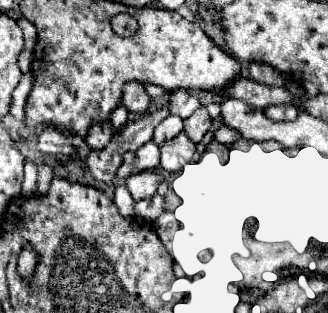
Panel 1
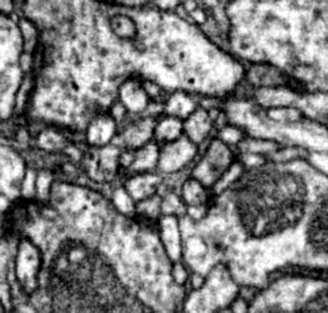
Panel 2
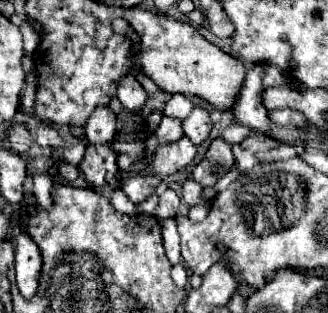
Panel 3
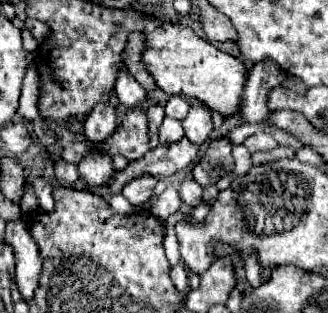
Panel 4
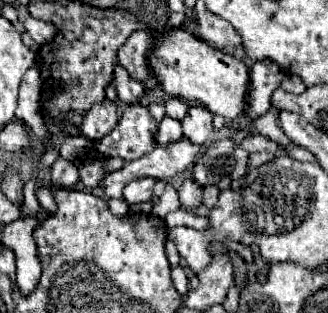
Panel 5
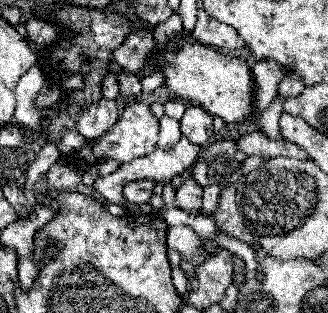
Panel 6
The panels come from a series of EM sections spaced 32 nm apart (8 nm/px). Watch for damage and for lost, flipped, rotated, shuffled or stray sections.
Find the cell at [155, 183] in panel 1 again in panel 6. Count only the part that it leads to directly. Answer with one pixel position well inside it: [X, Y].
[139, 192]

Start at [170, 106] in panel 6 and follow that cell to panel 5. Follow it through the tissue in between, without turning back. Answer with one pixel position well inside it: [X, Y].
[177, 108]

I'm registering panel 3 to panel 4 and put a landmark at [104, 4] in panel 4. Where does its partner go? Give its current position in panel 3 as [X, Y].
[104, 4]

